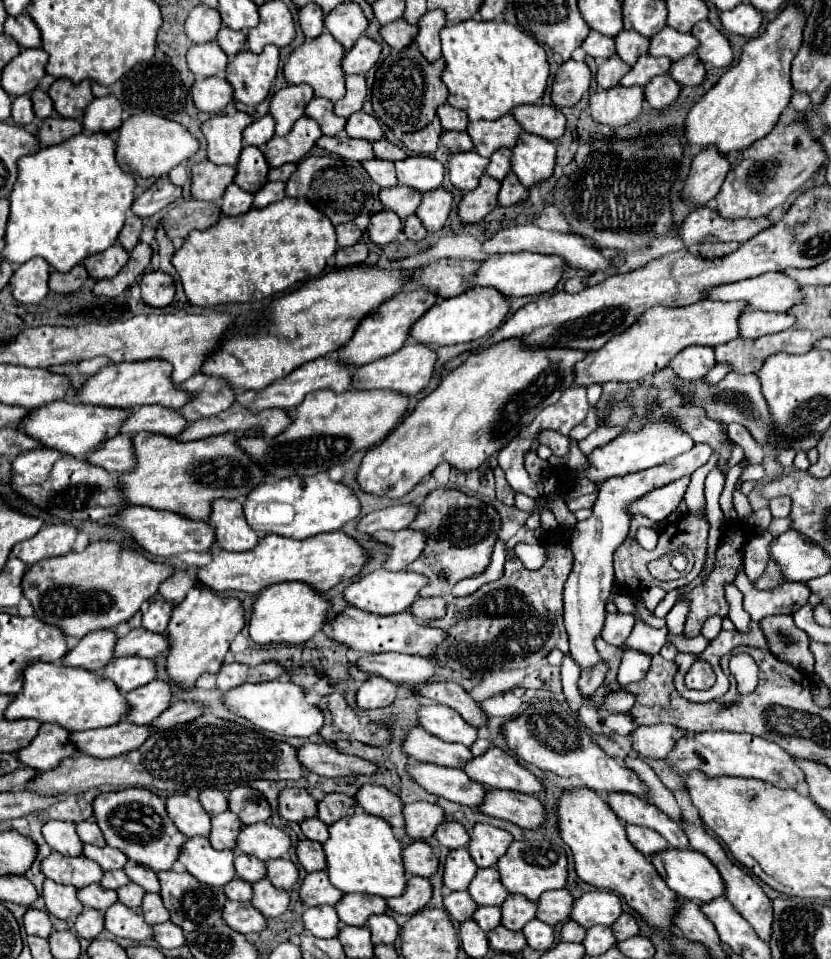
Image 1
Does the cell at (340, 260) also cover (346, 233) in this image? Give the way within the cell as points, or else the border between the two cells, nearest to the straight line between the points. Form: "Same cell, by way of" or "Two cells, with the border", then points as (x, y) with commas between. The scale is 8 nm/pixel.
Two cells, with the border (338, 247), (346, 248), (347, 246), (355, 245), (360, 240)

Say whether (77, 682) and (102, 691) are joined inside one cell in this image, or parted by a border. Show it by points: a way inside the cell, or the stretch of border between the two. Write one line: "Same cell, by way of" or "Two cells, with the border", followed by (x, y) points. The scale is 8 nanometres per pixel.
Same cell, by way of (94, 689)

